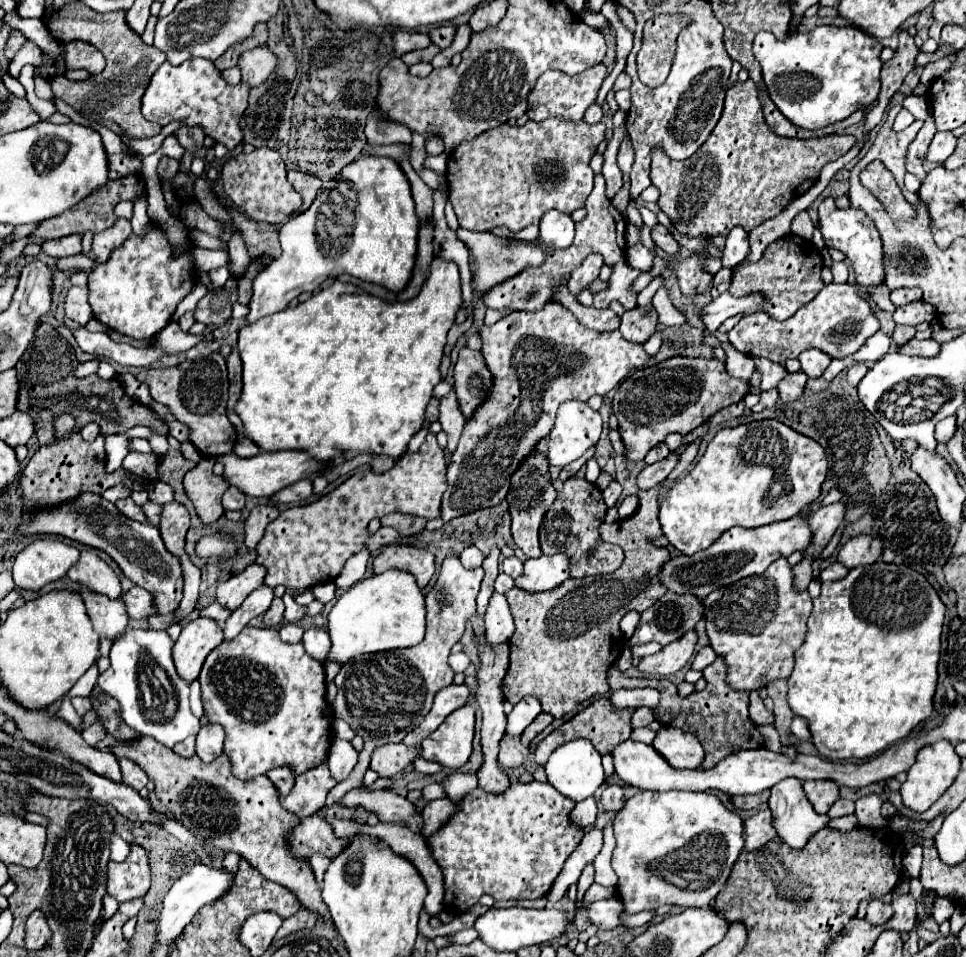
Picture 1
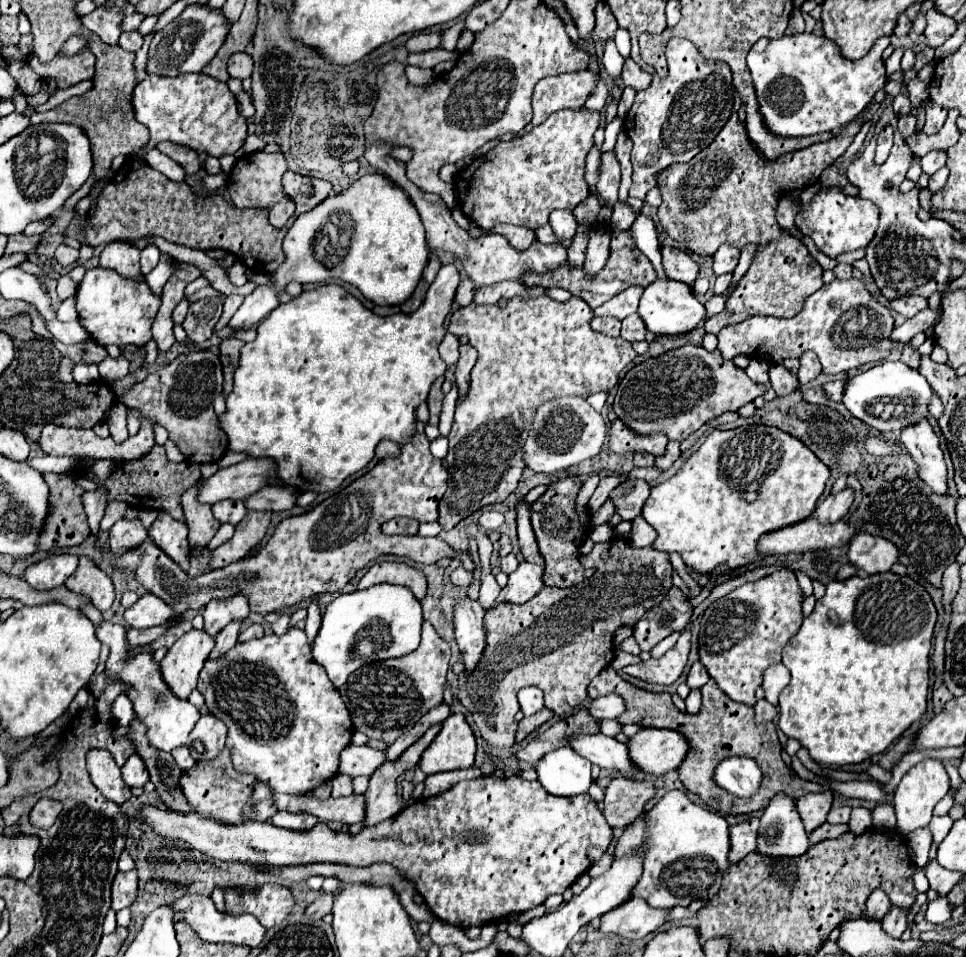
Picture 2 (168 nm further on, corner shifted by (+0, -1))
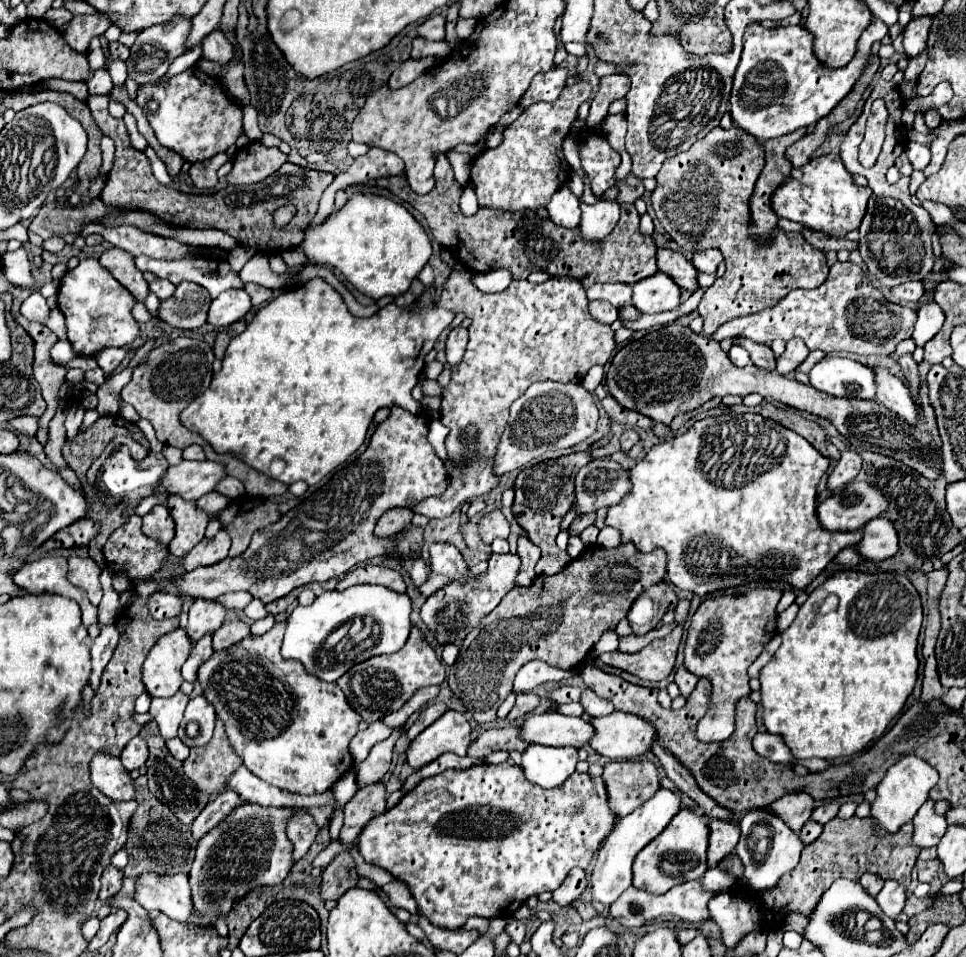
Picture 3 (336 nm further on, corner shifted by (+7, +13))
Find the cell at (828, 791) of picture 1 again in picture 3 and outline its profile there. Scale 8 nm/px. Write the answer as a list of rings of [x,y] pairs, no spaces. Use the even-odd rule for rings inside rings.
[[[789,794],[767,806],[767,810],[779,816],[793,832],[799,832],[813,812],[813,800],[807,794]]]

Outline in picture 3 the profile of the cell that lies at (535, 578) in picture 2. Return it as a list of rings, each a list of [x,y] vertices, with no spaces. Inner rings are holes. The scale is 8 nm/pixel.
[[[491,554],[487,564],[489,568],[483,578],[477,578],[473,582],[459,582],[459,580],[451,582],[425,600],[421,620],[425,622],[427,630],[435,636],[437,644],[461,646],[465,636],[479,626],[481,618],[485,618],[501,602],[501,598],[513,588],[513,578],[517,576],[519,568],[517,554],[503,554],[503,556]]]

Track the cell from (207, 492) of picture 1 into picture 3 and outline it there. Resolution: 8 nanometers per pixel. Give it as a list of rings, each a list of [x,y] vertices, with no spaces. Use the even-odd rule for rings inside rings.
[[[177,496],[169,498],[167,508],[175,520],[175,538],[169,544],[169,552],[177,558],[183,558],[185,554],[189,554],[189,550],[193,550],[193,546],[203,540],[209,514],[197,510],[195,502]]]

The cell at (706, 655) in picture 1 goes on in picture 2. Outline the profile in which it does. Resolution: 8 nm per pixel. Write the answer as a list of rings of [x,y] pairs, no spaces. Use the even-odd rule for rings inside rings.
[[[696,660],[692,664],[692,668],[690,668],[690,674],[686,678],[686,684],[690,688],[702,688],[706,682],[708,682],[708,672],[704,670],[704,664],[700,660]]]

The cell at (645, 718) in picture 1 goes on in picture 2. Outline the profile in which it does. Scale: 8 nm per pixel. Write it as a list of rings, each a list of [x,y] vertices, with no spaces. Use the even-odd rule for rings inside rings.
[[[600,720],[600,730],[602,730],[602,734],[618,736],[622,732],[622,724],[618,720]]]

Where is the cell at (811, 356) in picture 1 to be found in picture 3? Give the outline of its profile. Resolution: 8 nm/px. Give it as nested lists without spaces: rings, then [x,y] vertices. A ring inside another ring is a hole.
[[[791,338],[787,342],[785,352],[777,358],[777,372],[779,374],[791,374],[809,354],[809,348],[805,346],[805,342],[801,342],[801,338]]]

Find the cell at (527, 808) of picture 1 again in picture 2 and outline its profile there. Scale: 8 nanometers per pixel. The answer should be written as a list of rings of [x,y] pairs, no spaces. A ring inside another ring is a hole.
[[[484,776],[470,782],[460,782],[436,798],[422,798],[416,804],[404,808],[394,818],[364,828],[356,836],[348,832],[334,832],[326,822],[318,822],[310,830],[302,832],[278,828],[270,822],[244,822],[238,826],[226,826],[218,820],[162,810],[158,806],[142,806],[140,816],[142,824],[150,826],[156,834],[170,840],[182,840],[190,848],[214,860],[234,860],[274,868],[316,862],[350,866],[388,862],[396,866],[404,876],[414,880],[418,892],[436,918],[458,928],[480,926],[484,922],[498,920],[500,916],[508,916],[510,912],[522,912],[544,904],[550,894],[562,894],[606,852],[612,840],[612,828],[588,794],[576,798],[558,798],[548,794],[540,782],[528,782],[520,776],[504,780],[492,780],[490,776]]]

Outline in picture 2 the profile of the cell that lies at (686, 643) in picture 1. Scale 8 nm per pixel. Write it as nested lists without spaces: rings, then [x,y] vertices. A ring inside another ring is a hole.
[[[686,628],[676,646],[672,650],[668,650],[662,658],[650,658],[648,662],[640,662],[636,666],[626,666],[624,672],[630,676],[636,676],[640,680],[646,682],[656,682],[656,684],[672,684],[678,680],[678,676],[682,674],[686,660],[688,660],[688,652],[690,652],[690,630]]]

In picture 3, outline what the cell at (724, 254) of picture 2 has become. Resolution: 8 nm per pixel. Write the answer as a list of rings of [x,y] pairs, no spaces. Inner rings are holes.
[[[701,250],[701,252],[695,252],[693,258],[691,258],[691,264],[699,270],[699,272],[705,272],[705,274],[715,274],[717,272],[717,266],[721,262],[721,252],[719,250]]]

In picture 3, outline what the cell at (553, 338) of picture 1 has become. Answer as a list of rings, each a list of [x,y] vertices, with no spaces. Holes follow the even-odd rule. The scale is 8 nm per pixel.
[[[453,270],[447,276],[443,284],[443,292],[437,300],[437,306],[455,312],[465,312],[467,318],[471,318],[473,322],[469,326],[467,352],[457,366],[451,366],[451,380],[443,388],[443,396],[441,396],[441,422],[451,430],[445,440],[451,464],[455,466],[451,474],[451,484],[447,486],[441,498],[427,498],[411,508],[415,514],[423,514],[427,518],[447,518],[463,502],[483,496],[499,484],[499,478],[491,470],[493,450],[497,448],[497,442],[505,430],[505,422],[509,418],[509,406],[533,382],[543,382],[543,380],[581,382],[591,366],[605,364],[615,352],[613,330],[607,324],[599,324],[597,320],[593,320],[593,316],[587,310],[585,288],[577,278],[553,276],[543,284],[513,280],[509,288],[499,294],[485,294],[477,290],[469,282],[469,278],[471,276],[467,270]]]

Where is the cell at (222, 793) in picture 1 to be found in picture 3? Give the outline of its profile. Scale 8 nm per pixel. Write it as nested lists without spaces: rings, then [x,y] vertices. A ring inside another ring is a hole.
[[[221,720],[215,722],[215,732],[209,744],[191,748],[189,758],[183,762],[185,774],[207,794],[221,792],[225,788],[225,778],[229,778],[237,766],[241,766],[241,758],[229,744]]]

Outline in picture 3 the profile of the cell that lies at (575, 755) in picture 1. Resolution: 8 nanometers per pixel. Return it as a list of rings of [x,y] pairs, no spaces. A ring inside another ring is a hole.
[[[529,746],[521,754],[521,768],[525,778],[541,788],[561,786],[575,772],[575,764],[577,750],[571,746]]]

